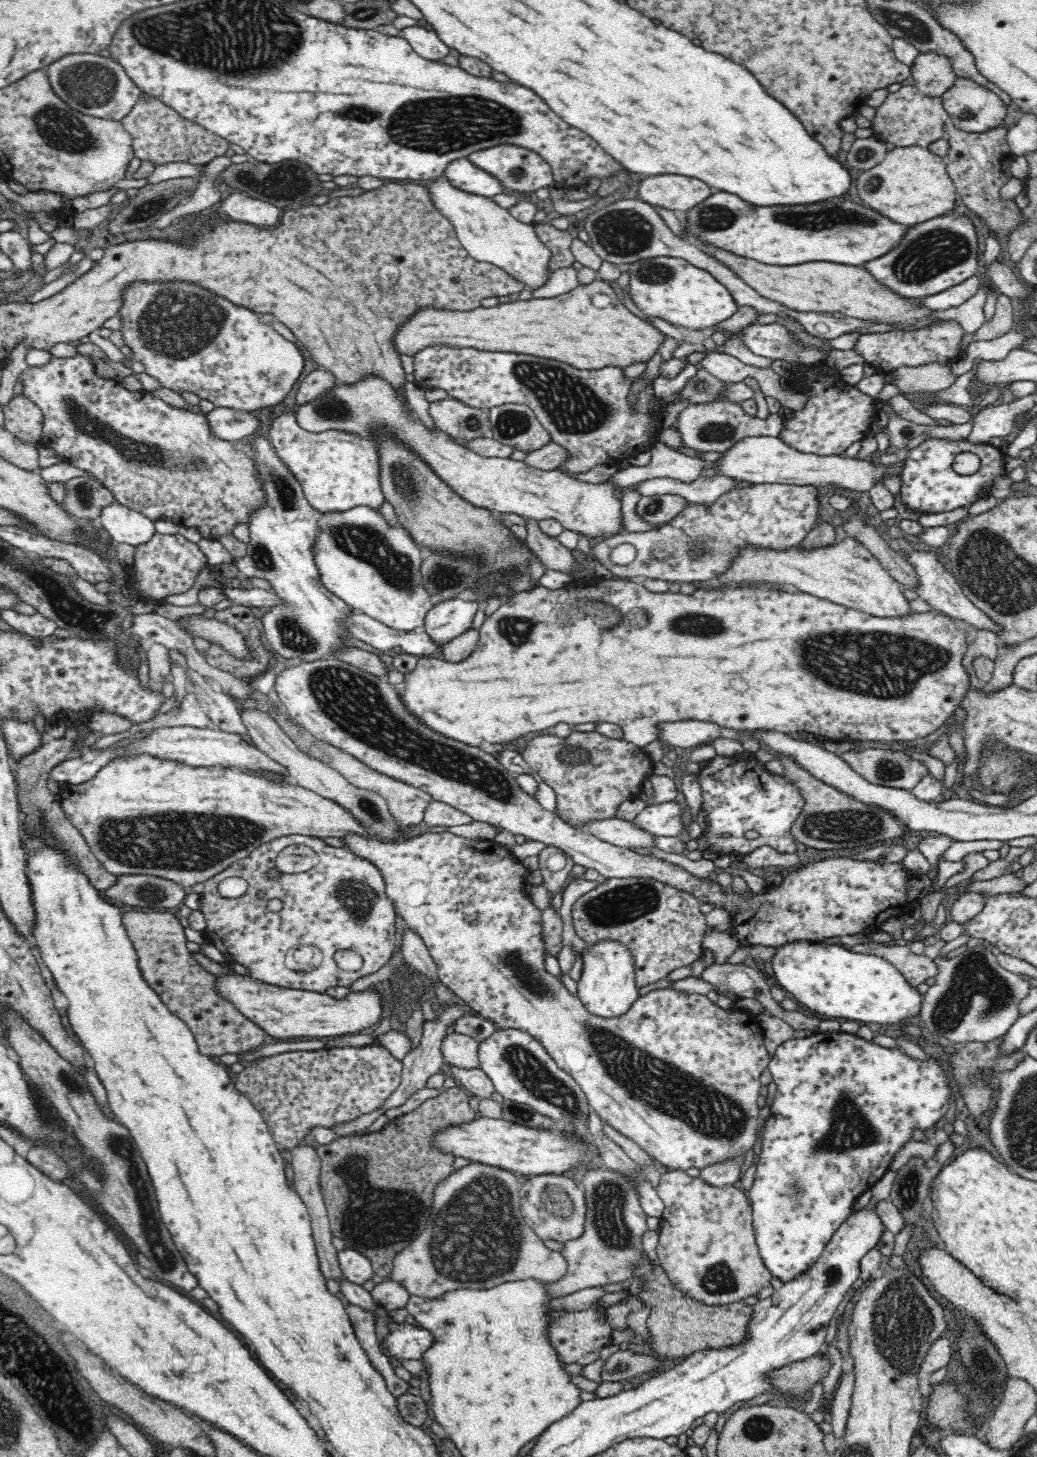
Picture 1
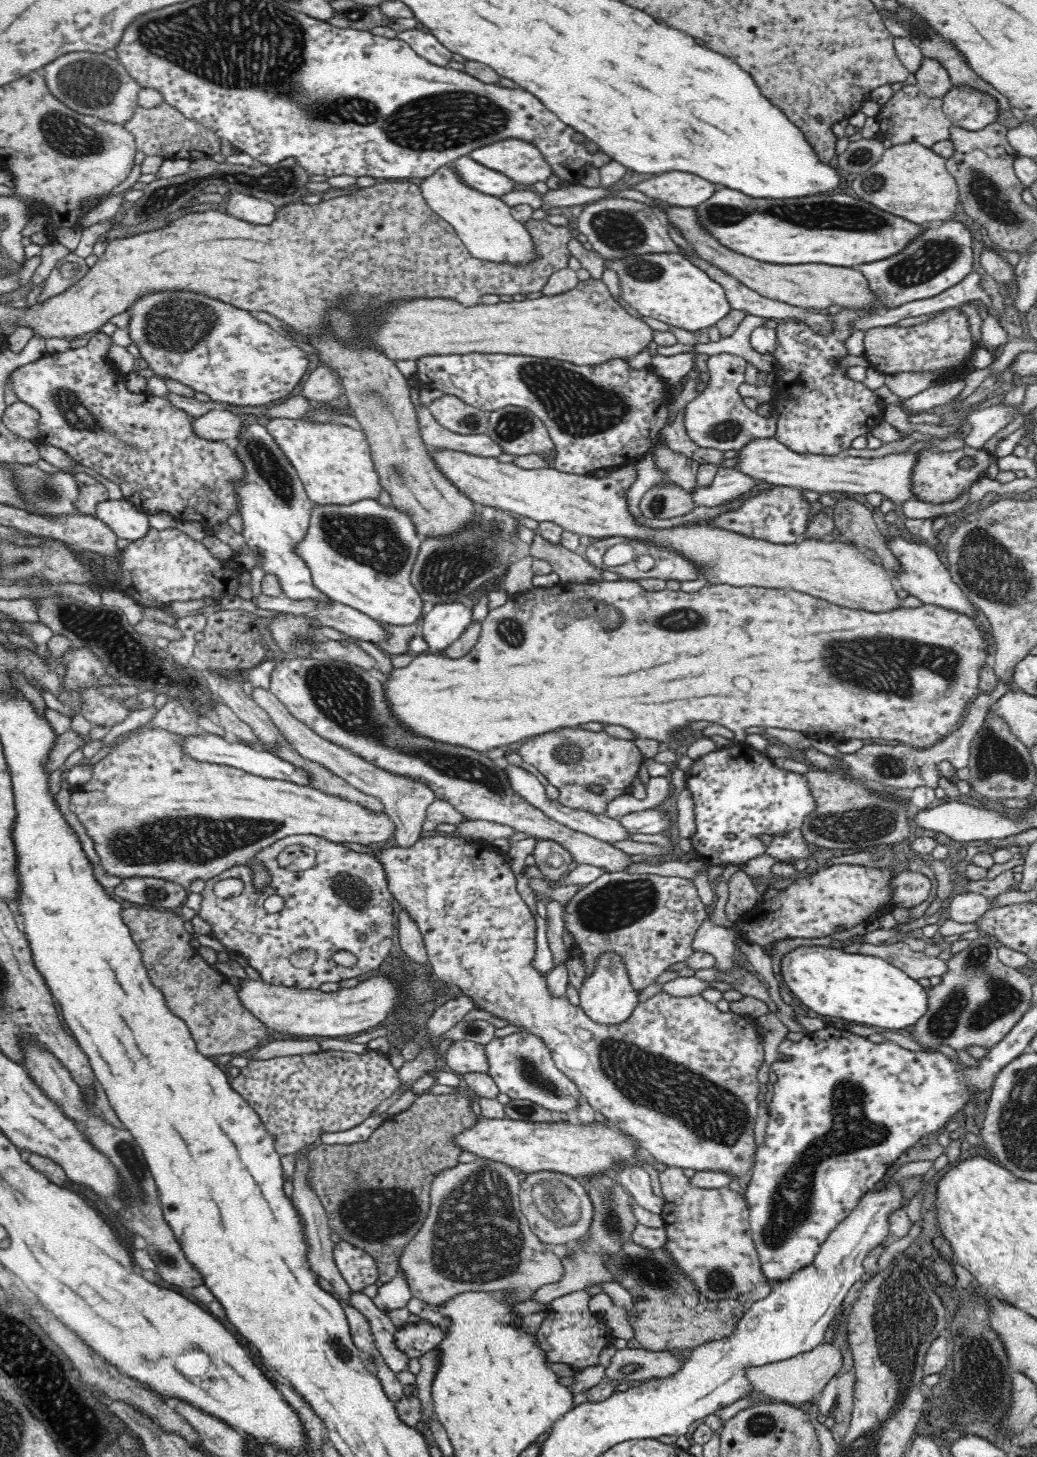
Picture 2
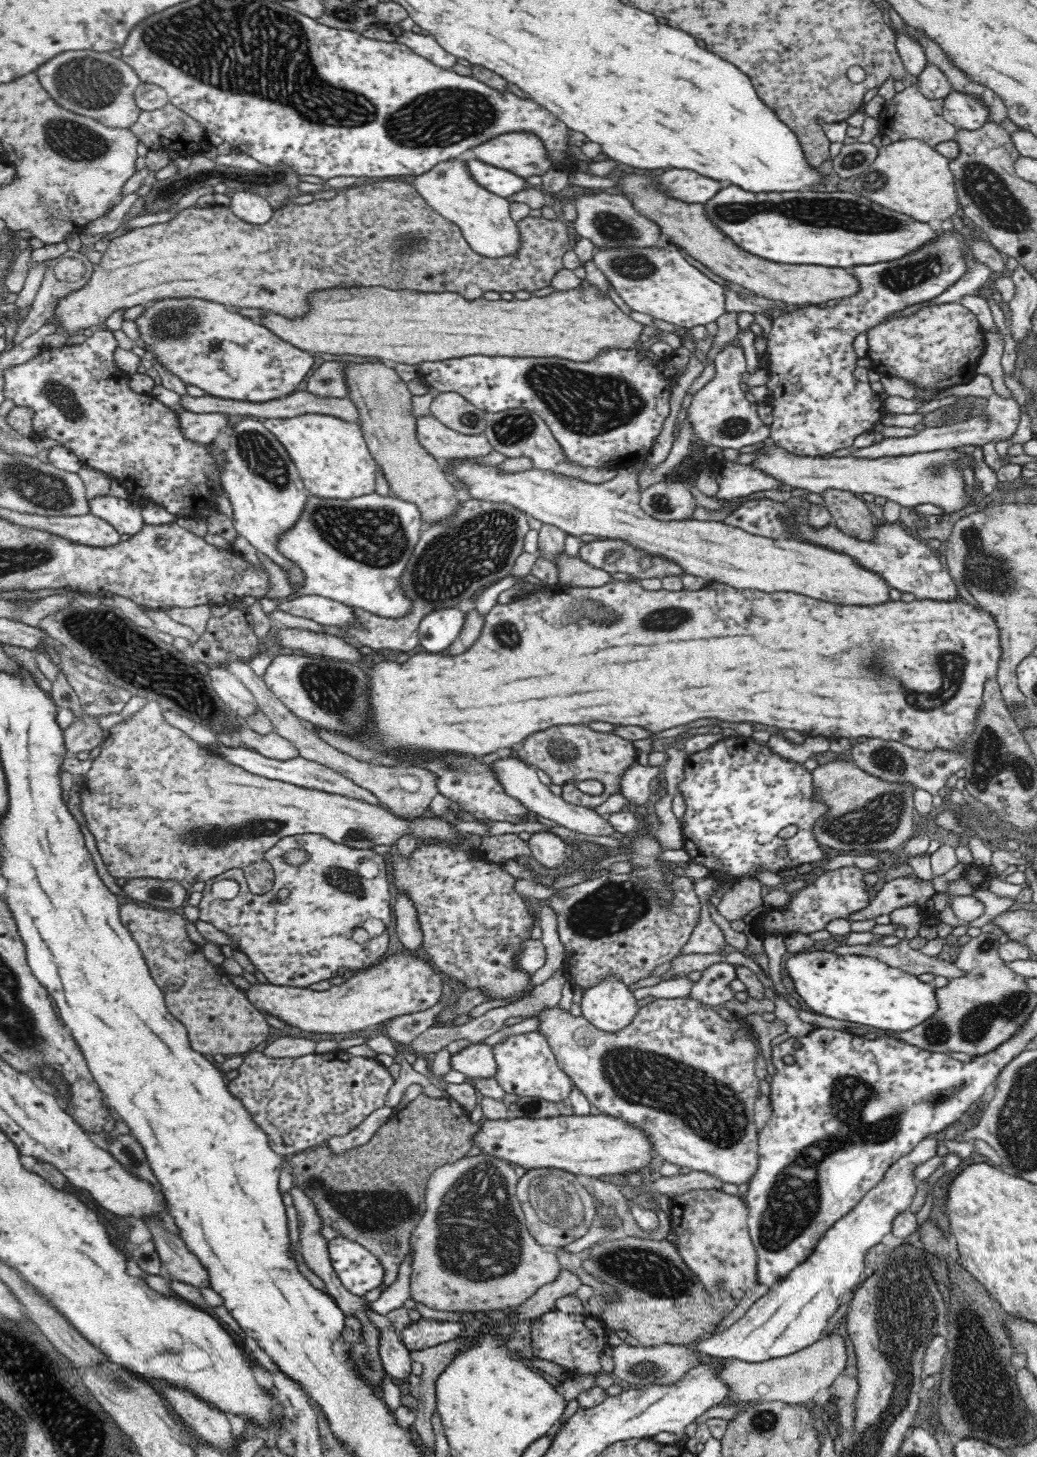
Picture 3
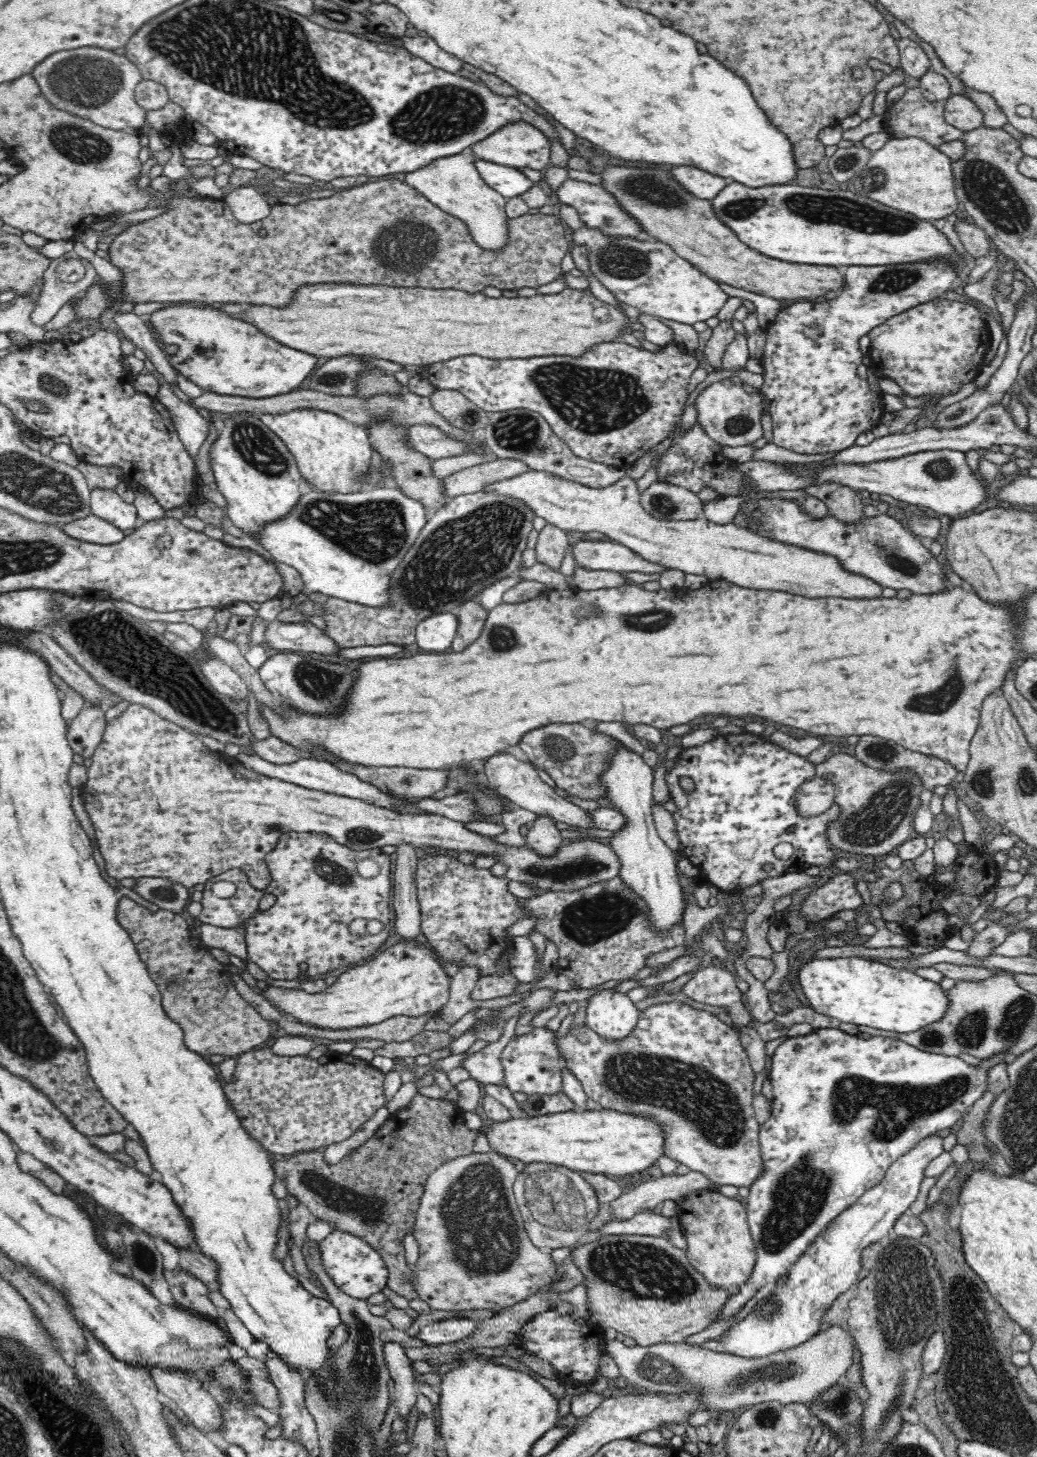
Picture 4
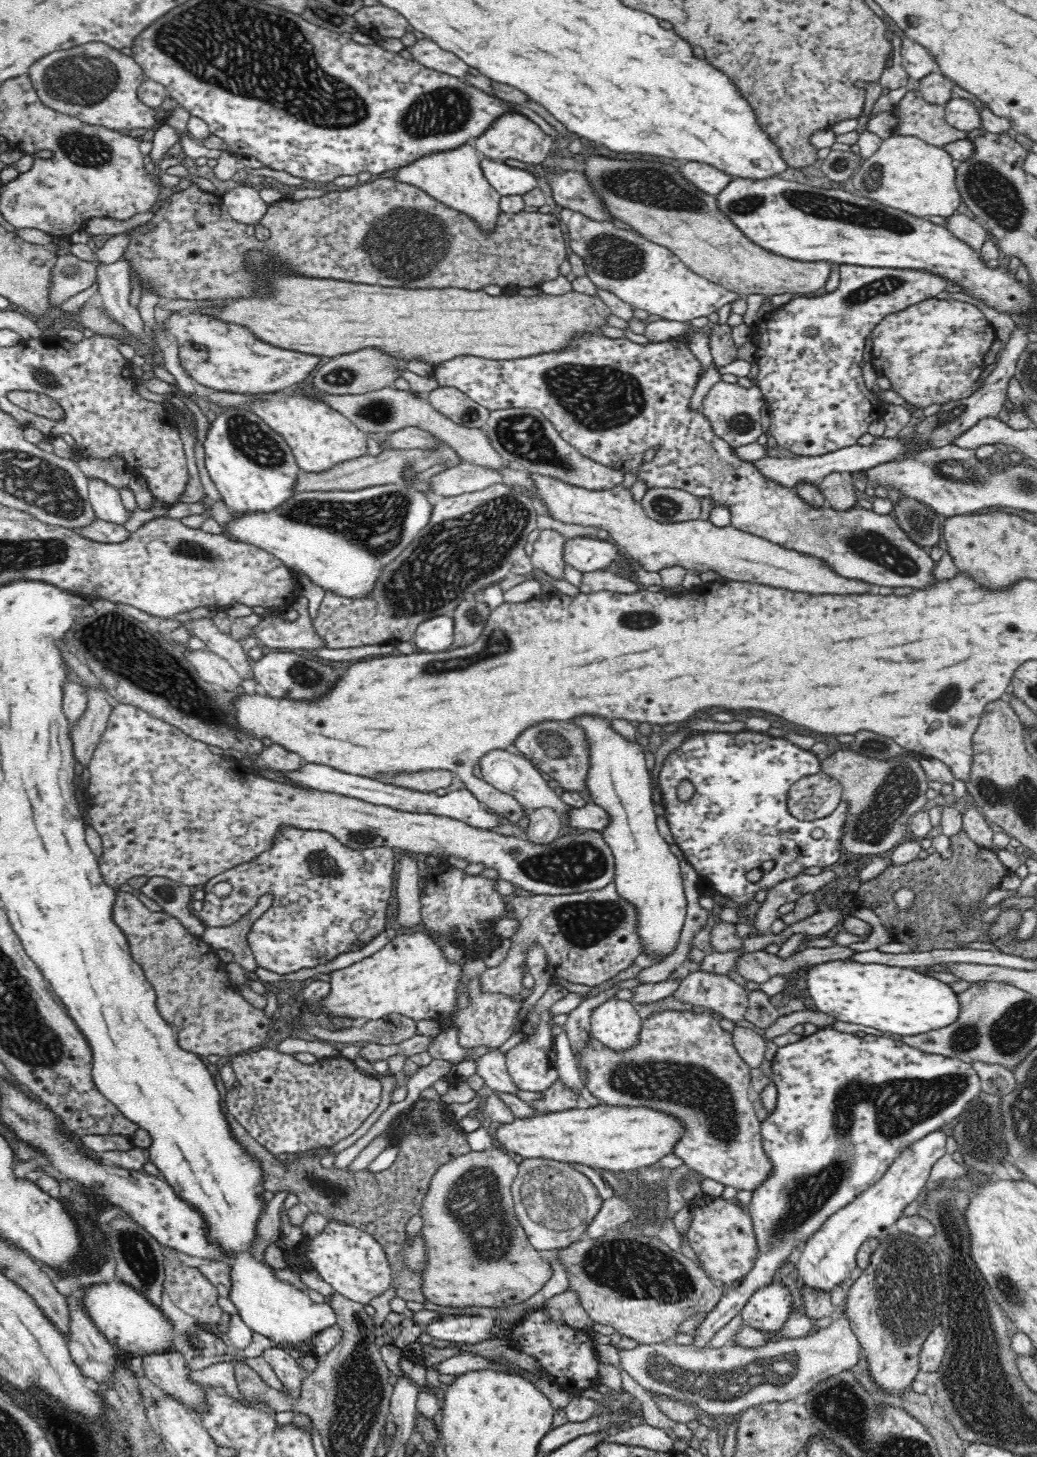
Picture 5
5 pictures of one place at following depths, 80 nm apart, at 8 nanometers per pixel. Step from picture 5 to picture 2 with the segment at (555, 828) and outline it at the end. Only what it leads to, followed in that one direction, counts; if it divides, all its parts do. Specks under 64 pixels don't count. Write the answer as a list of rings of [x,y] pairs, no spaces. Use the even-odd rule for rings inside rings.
[[[536,839],[534,847],[537,868],[548,880],[559,881],[578,866],[570,852],[555,840]]]

